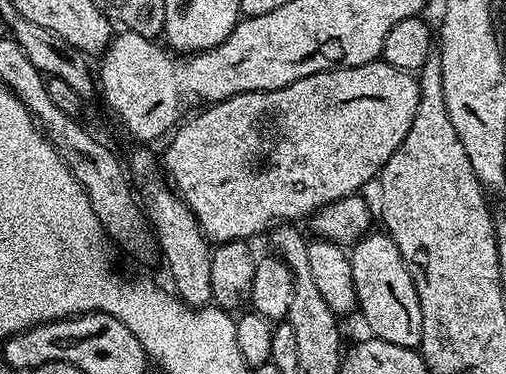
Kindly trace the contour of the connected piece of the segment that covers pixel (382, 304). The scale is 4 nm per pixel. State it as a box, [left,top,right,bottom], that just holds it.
[350,232,422,349]

